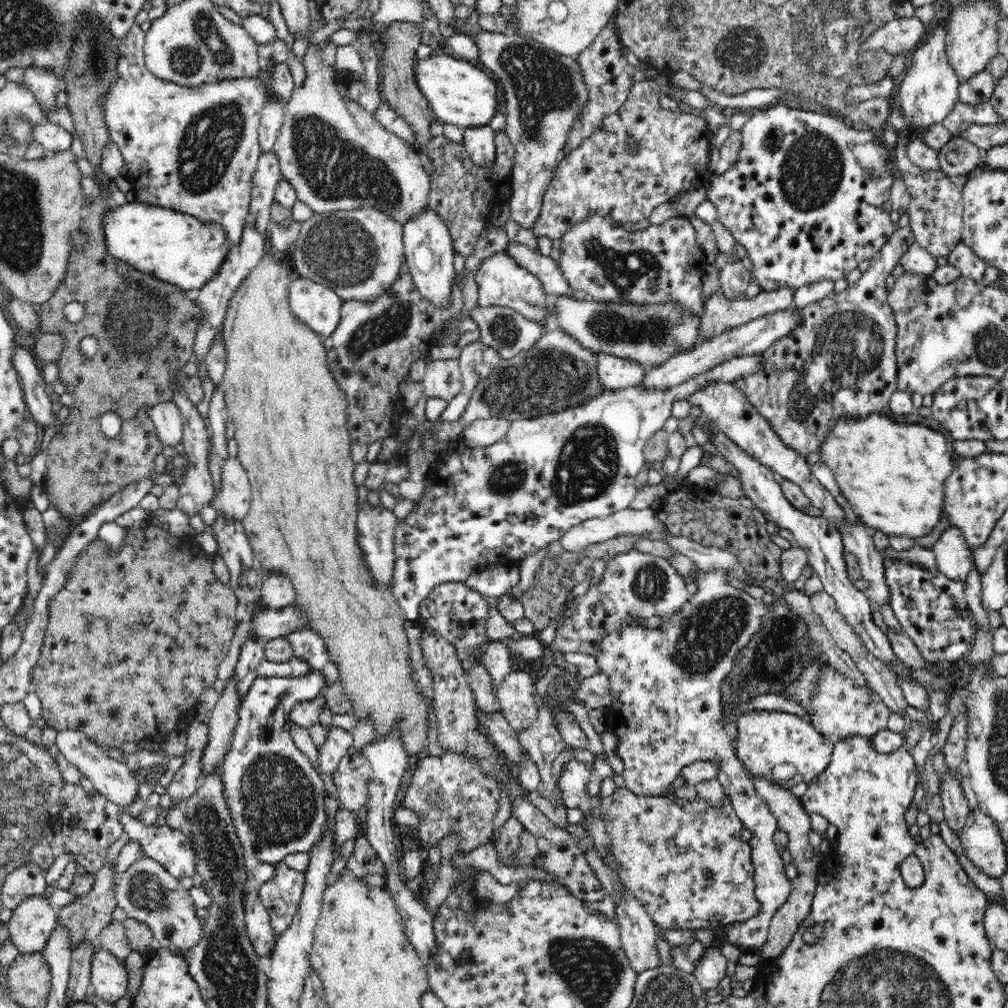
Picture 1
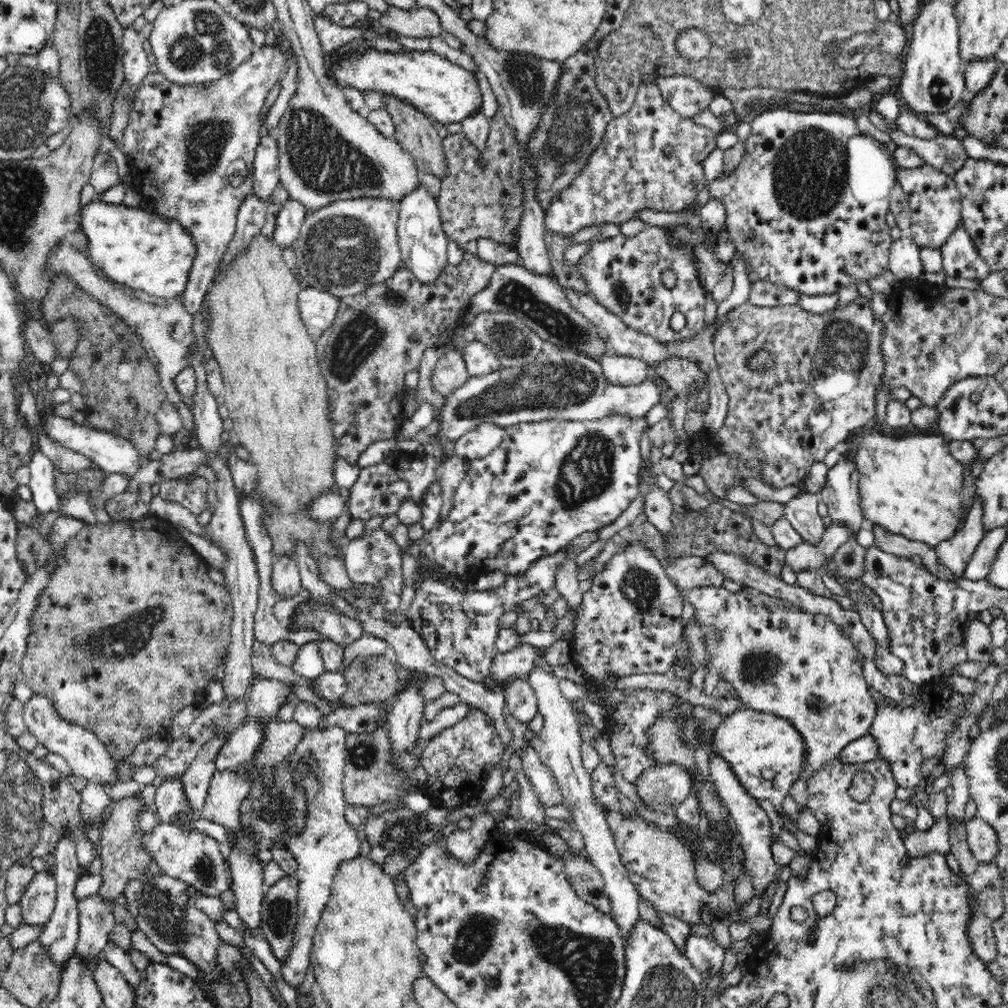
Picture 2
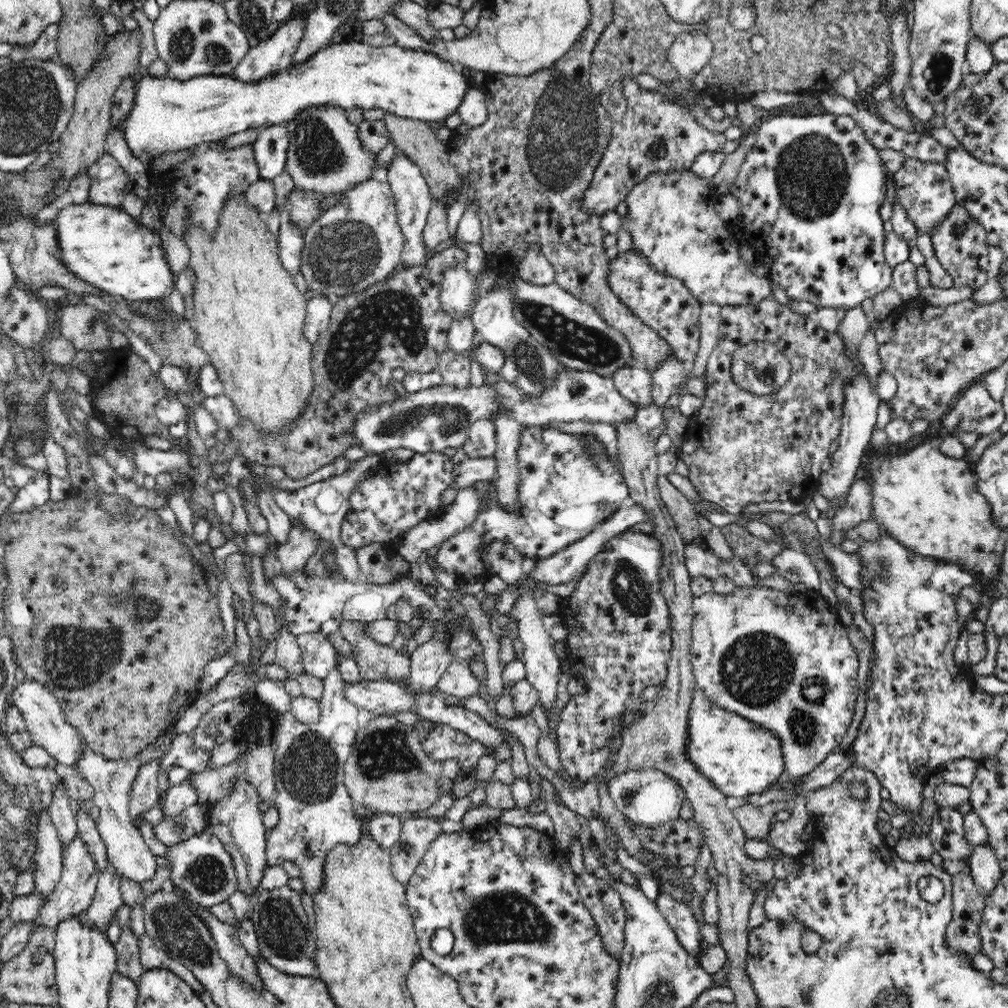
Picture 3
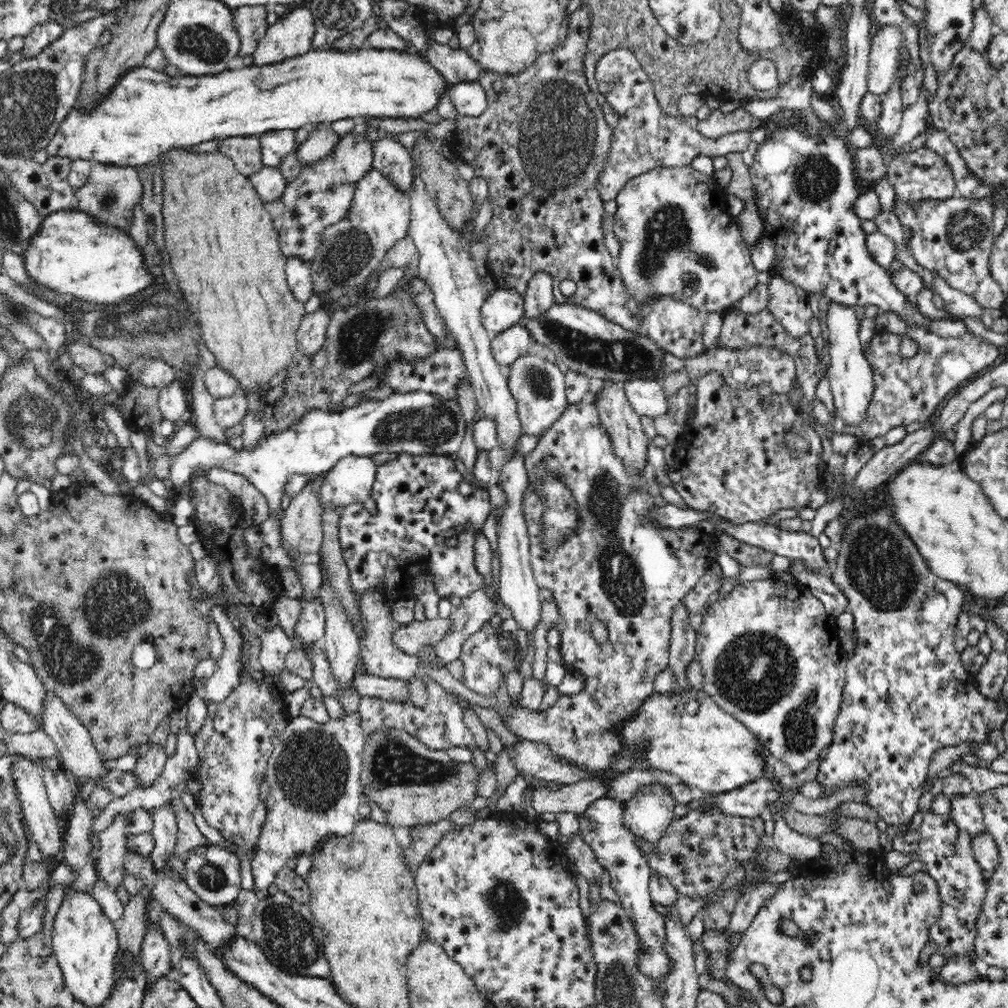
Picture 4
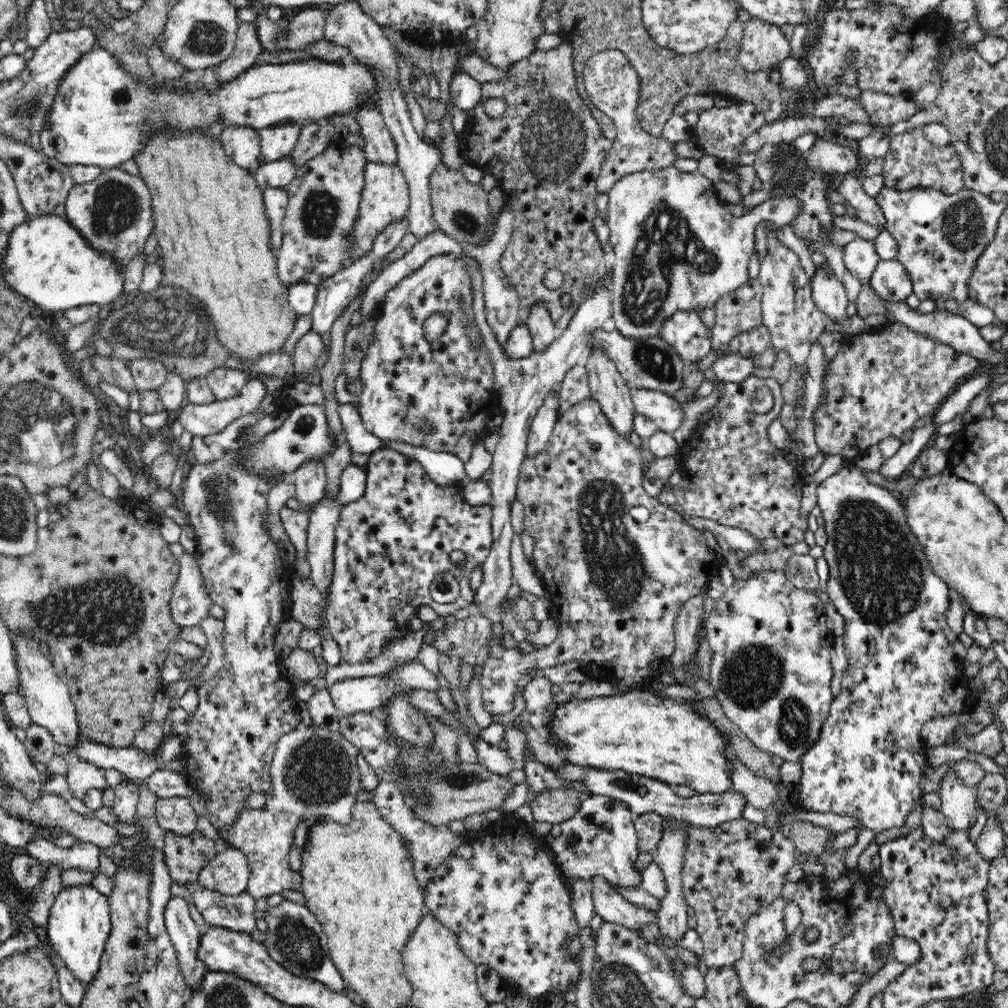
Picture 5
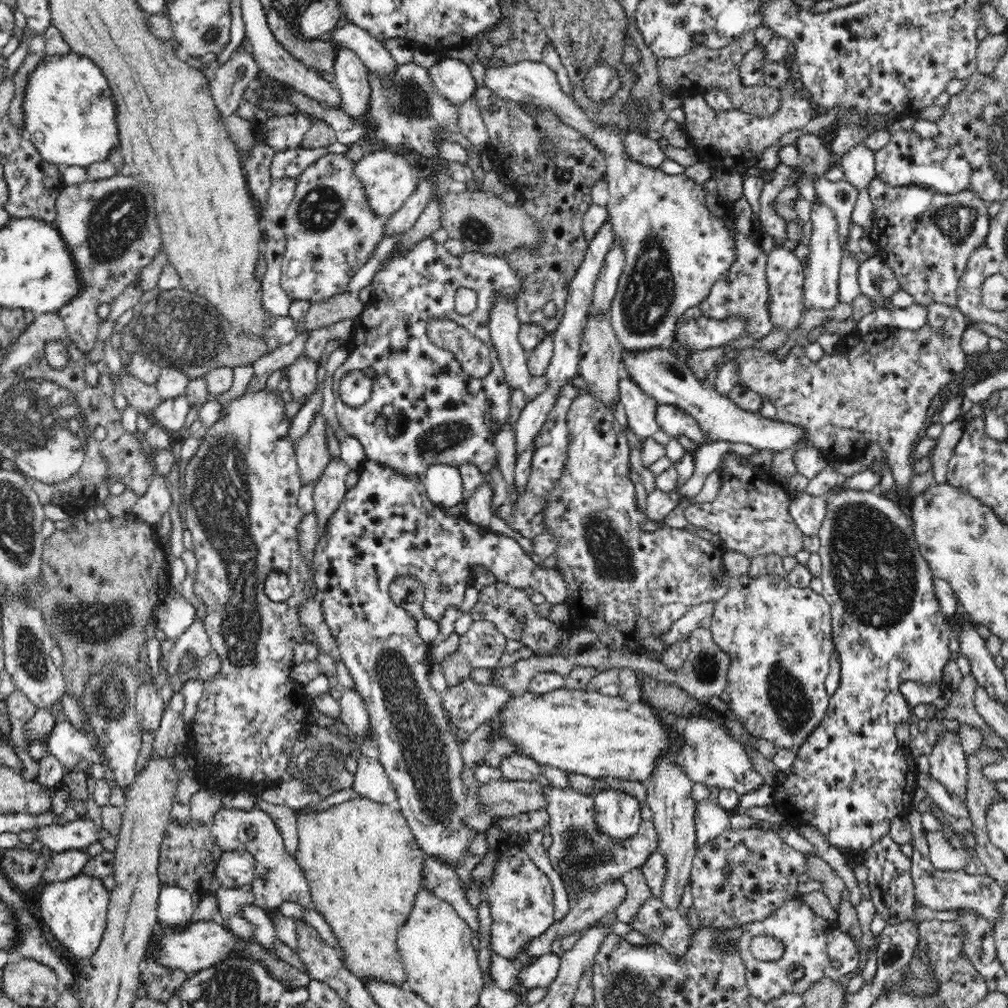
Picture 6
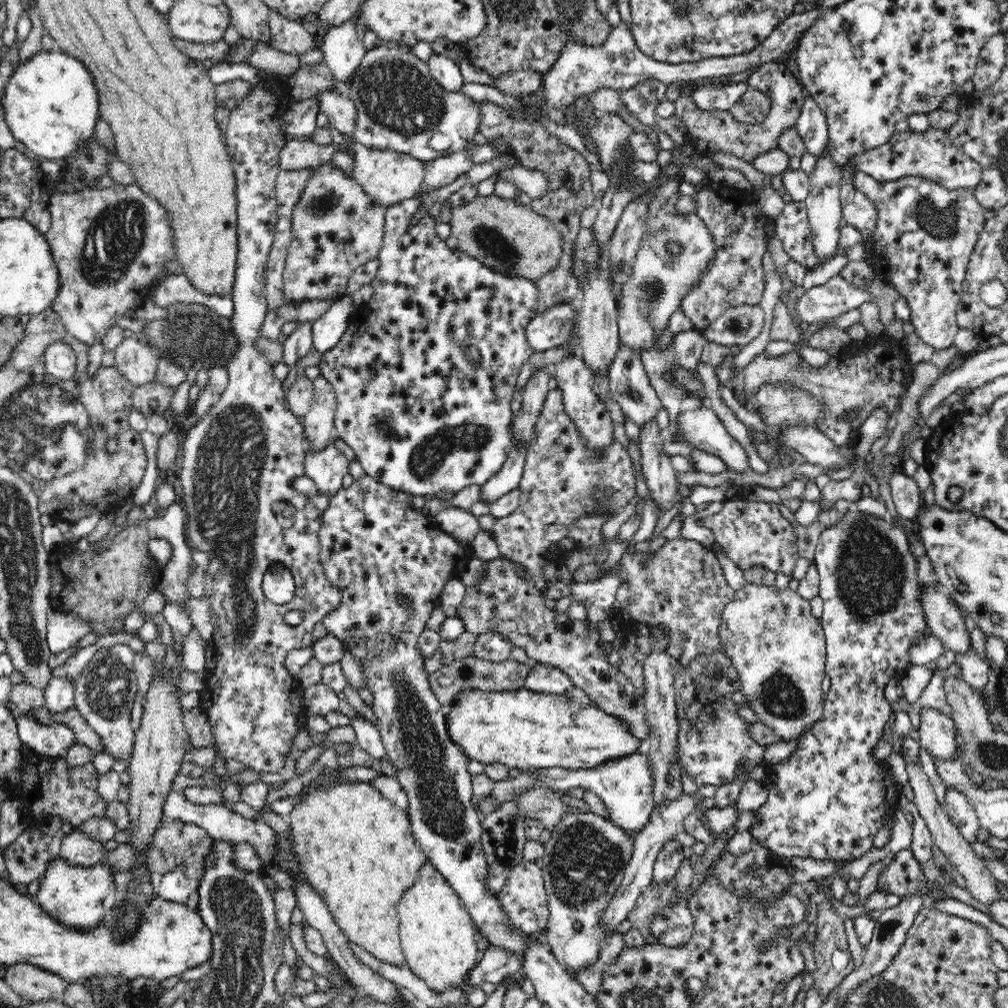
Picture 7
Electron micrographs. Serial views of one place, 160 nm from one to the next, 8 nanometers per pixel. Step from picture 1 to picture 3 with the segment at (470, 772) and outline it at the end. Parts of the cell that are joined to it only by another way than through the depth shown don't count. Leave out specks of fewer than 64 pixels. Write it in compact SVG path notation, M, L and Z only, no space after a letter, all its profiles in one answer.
M441 724L429 733L421 745L424 752L432 759L442 762L452 758L456 759L460 770L468 770L476 765L478 759L484 754L494 754L493 748L470 739L464 732L452 729L449 725Z

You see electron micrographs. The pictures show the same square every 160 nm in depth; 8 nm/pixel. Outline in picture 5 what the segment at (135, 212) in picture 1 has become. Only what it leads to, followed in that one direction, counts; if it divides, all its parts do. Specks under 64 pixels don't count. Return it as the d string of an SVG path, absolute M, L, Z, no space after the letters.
M65 216L28 218L14 228L7 243L2 276L10 288L28 298L40 311L57 314L84 304L104 305L118 302L122 294L122 272L116 270L112 255L96 251Z

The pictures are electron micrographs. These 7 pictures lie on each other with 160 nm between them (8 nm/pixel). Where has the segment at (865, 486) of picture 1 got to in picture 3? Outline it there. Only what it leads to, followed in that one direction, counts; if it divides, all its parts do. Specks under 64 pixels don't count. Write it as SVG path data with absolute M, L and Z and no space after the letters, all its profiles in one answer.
M920 444L908 454L876 456L868 470L872 508L885 532L890 533L900 544L915 550L922 556L934 558L938 563L959 564L977 572L979 584L995 586L1000 572L1001 555L1006 541L1000 537L1003 528L992 518L992 505L979 493L977 481L970 473L968 462L942 454L930 444Z

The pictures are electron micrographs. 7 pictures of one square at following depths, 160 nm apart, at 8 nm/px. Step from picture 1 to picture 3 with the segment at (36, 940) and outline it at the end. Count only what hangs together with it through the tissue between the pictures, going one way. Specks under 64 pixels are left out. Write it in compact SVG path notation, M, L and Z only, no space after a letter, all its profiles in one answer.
M42 809L38 813L36 840L36 852L33 856L36 864L36 869L33 871L34 893L40 893L46 902L47 896L60 882L64 849L50 818L49 809Z

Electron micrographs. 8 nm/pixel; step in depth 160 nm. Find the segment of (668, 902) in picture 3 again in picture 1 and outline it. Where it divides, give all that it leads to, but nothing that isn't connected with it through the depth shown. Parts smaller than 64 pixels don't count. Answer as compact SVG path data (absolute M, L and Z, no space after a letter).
M708 948L695 962L693 975L698 979L700 986L705 991L716 989L724 976L729 974L732 966L724 957L720 948Z

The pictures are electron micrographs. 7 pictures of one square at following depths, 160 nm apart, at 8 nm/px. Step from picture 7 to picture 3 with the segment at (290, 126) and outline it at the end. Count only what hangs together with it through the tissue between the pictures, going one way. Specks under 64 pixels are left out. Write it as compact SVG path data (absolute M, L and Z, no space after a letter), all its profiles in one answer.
M269 126L258 132L253 143L259 176L273 181L286 168L289 150L288 130L285 126Z

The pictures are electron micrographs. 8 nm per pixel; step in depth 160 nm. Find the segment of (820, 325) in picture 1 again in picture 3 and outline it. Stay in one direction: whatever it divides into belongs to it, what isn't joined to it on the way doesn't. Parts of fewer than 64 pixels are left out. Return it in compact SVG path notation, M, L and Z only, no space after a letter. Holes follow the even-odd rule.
M766 297L763 301L760 301L757 305L726 305L721 307L721 324L720 324L720 338L716 342L716 348L712 350L709 359L707 360L707 367L704 374L704 382L706 382L706 396L703 399L702 408L697 412L696 422L692 422L692 433L688 432L688 446L680 446L680 458L687 464L689 468L689 481L695 485L697 493L700 498L707 500L708 502L714 502L721 506L725 512L730 514L741 514L744 508L750 504L760 504L760 502L786 502L790 500L792 502L801 502L802 500L809 498L812 494L815 494L815 489L819 484L820 475L822 472L822 462L824 462L824 450L828 450L833 440L839 437L843 418L843 405L847 401L847 396L844 395L844 385L848 384L848 381L855 377L858 373L864 373L863 364L860 358L855 358L855 355L845 354L846 342L843 341L842 335L839 331L829 332L824 331L818 324L818 320L813 315L802 315L794 313L787 305L780 304L772 297ZM752 341L770 341L776 345L784 356L790 361L791 370L790 378L788 382L784 384L775 394L770 395L754 395L748 390L744 390L733 382L731 378L731 358L733 354L741 346L748 344Z

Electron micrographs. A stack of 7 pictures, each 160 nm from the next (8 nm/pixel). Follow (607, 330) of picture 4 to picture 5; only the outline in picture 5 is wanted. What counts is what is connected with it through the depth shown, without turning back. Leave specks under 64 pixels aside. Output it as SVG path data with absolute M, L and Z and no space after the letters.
M602 328L594 330L588 342L589 348L602 347L606 355L614 361L621 377L627 382L630 389L645 388L646 390L659 390L674 397L682 386L685 362L669 342L661 337L657 338L626 338L616 330L607 332Z

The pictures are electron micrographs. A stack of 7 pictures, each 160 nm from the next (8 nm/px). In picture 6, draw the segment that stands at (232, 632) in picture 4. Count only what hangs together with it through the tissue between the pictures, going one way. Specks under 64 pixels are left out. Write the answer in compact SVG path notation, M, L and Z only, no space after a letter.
M180 590L166 596L154 614L156 629L162 630L166 637L172 641L180 638L194 624L196 618L196 609L185 600Z

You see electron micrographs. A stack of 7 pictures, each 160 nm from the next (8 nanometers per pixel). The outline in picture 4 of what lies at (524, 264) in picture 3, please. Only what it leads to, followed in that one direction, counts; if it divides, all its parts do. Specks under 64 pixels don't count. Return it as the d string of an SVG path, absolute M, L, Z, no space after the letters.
M540 270L532 274L528 288L523 296L524 317L538 318L552 306L553 278L547 272Z

